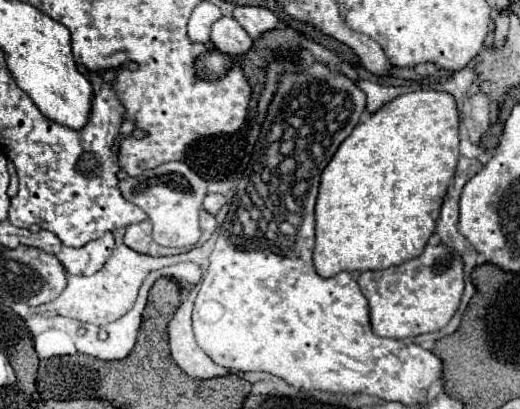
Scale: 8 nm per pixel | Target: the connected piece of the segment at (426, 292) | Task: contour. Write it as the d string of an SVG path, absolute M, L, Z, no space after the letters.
M427 245L425 251L397 267L365 271L357 279L369 301L371 327L379 337L407 339L443 329L455 315L463 295L463 261L451 247Z

